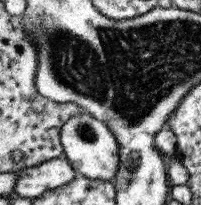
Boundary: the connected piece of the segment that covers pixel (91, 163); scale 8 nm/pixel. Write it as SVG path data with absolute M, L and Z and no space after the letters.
M85 111L80 114L72 114L64 122L59 130L59 144L63 151L63 158L68 160L76 174L89 179L100 179L111 181L116 175L118 165L118 146L114 136L109 132L108 127L102 122L95 120Z

